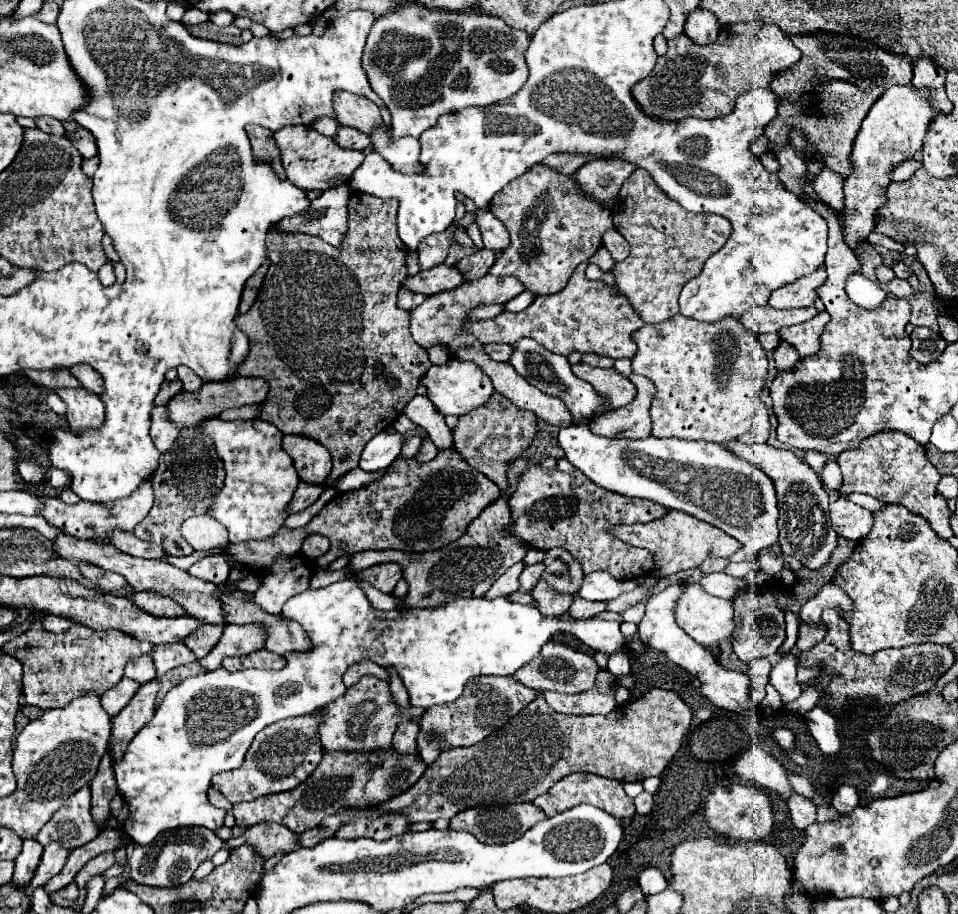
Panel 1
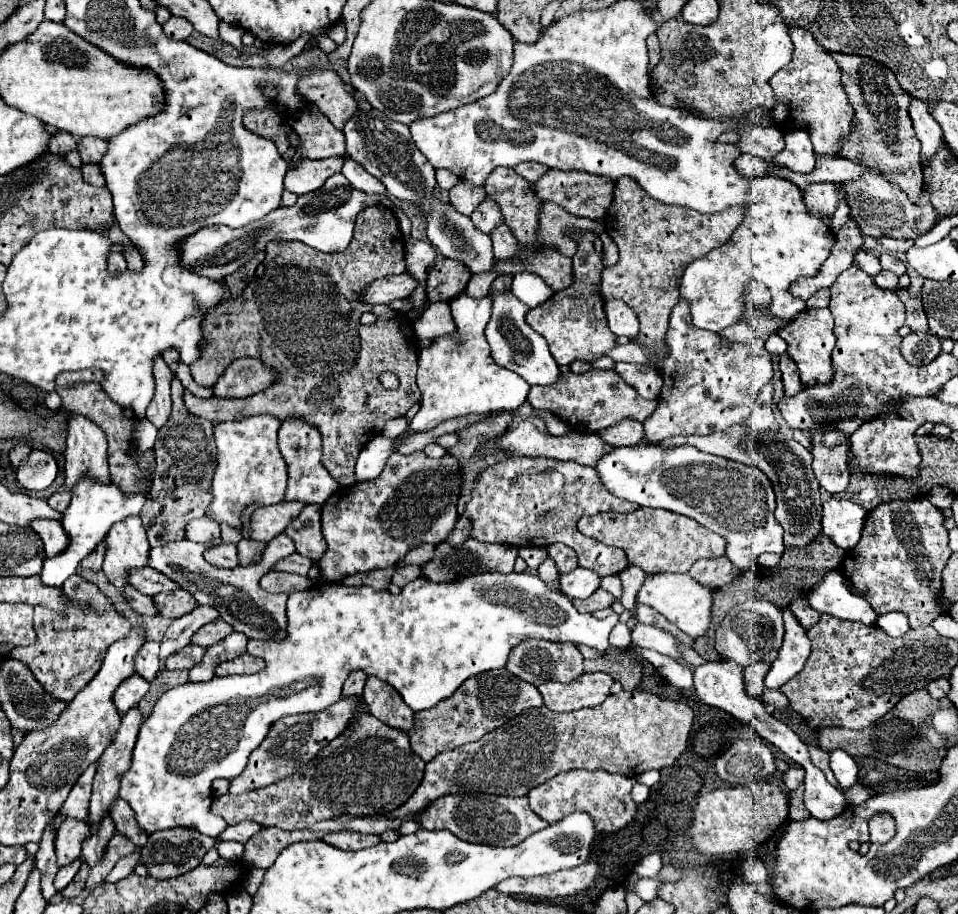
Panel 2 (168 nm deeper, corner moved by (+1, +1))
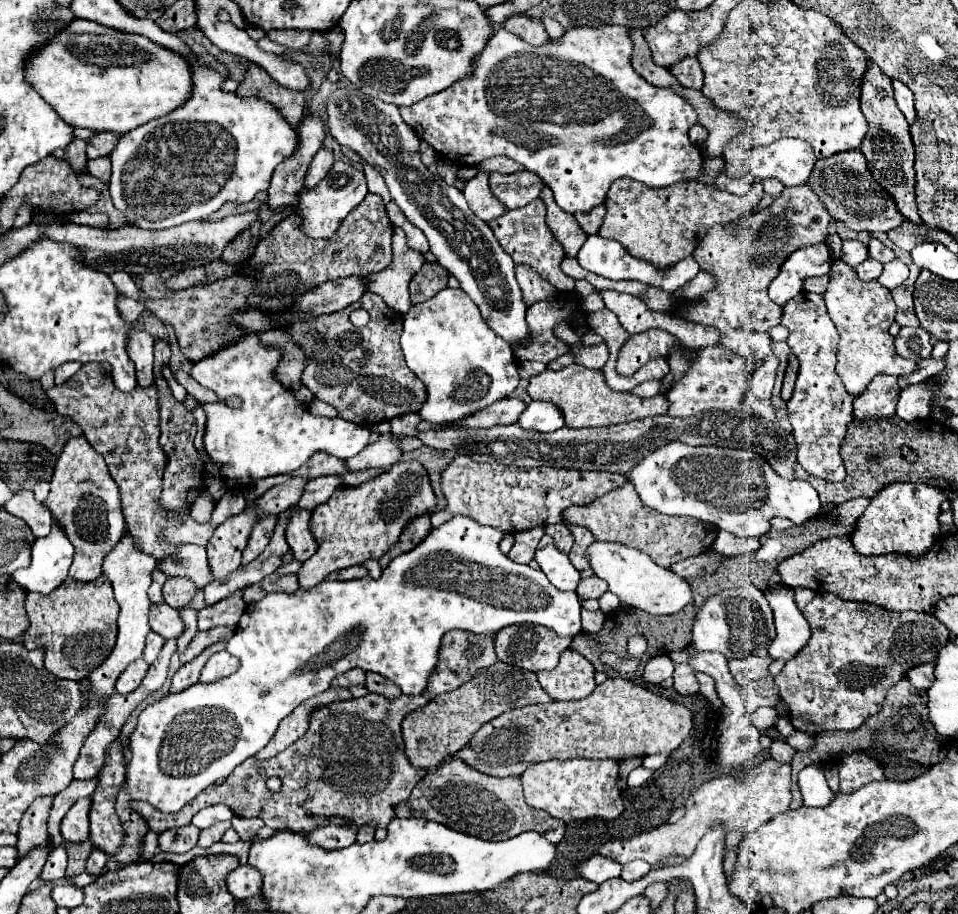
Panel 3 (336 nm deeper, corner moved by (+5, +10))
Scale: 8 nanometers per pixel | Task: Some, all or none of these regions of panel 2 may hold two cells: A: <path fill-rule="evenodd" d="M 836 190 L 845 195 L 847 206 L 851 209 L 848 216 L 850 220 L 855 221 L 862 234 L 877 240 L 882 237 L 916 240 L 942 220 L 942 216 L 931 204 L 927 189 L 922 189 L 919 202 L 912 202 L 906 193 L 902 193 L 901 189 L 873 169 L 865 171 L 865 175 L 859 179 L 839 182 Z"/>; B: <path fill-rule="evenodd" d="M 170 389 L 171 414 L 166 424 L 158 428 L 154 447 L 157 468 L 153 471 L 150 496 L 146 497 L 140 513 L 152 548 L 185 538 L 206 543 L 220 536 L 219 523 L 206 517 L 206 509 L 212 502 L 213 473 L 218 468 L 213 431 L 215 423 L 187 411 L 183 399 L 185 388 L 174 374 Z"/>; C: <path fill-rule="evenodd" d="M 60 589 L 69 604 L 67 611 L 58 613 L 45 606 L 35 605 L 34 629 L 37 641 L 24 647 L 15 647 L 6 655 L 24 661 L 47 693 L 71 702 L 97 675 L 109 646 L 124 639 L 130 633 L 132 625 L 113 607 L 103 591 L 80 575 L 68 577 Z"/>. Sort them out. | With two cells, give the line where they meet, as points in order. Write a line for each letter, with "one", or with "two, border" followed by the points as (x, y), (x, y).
A: one
B: two, border (205, 516), (194, 518), (186, 525), (186, 537)
C: one

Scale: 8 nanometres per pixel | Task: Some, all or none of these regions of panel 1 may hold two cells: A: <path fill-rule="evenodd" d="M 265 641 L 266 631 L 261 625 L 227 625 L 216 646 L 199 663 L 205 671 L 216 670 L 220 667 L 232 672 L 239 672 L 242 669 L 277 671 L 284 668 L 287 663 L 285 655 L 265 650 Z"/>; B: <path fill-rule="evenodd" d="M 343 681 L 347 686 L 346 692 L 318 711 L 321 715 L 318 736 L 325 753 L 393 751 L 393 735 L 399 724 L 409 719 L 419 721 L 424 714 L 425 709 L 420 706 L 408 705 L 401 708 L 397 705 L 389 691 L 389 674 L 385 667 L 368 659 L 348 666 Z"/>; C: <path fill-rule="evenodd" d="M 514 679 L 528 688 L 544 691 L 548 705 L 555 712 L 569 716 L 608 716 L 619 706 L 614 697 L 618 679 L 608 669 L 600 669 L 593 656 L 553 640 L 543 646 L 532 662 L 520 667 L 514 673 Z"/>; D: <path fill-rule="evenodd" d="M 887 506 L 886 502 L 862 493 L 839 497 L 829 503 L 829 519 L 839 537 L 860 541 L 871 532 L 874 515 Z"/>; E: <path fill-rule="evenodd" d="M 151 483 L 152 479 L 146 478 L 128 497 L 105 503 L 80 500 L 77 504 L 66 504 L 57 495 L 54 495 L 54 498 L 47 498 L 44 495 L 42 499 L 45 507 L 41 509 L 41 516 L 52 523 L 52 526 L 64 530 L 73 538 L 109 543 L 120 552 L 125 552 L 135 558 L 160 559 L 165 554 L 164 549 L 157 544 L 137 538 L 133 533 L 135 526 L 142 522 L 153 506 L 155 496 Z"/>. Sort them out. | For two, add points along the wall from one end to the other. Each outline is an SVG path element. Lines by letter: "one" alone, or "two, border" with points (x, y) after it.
A: two, border (264, 649), (260, 648), (244, 655), (227, 656), (221, 662), (221, 666)
B: two, border (388, 681), (373, 674), (365, 674), (356, 683), (347, 687)
C: two, border (601, 669), (595, 677), (595, 685), (587, 691), (544, 691)
D: two, border (846, 498), (849, 498), (861, 507), (867, 508), (872, 513)
E: two, border (132, 533), (116, 528), (109, 535), (109, 542)

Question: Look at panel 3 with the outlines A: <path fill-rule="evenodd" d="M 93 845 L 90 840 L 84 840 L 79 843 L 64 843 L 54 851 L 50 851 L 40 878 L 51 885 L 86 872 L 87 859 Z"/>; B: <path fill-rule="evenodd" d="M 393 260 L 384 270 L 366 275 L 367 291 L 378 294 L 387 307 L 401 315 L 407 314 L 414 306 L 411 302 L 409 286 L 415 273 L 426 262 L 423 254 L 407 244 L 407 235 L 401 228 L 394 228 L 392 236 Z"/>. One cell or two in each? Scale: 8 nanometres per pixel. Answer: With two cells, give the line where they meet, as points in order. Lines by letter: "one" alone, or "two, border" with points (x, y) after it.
A: two, border (64, 845), (67, 855), (66, 877)
B: one

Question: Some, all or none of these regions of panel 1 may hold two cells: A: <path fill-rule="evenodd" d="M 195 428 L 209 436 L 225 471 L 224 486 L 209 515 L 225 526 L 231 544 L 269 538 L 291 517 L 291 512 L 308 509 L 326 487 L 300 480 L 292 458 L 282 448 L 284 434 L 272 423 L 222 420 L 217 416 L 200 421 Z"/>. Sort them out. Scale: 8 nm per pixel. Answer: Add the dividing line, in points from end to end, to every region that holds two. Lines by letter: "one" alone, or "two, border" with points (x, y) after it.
A: two, border (301, 481), (297, 484), (288, 506), (290, 512)

